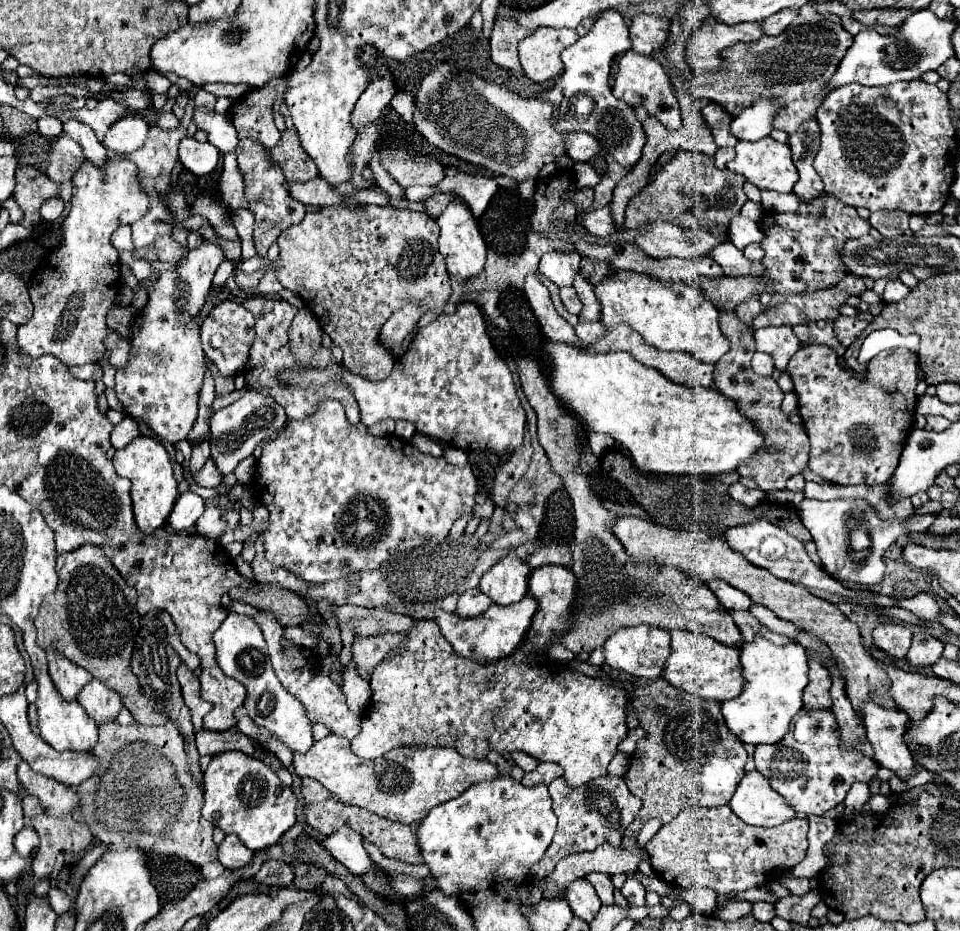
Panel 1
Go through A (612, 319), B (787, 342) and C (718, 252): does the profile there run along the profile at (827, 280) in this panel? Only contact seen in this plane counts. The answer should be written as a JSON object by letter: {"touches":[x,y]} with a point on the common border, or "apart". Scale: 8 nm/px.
{"A":{"touches":[706,297]},"B":"apart","C":{"touches":[748,274]}}

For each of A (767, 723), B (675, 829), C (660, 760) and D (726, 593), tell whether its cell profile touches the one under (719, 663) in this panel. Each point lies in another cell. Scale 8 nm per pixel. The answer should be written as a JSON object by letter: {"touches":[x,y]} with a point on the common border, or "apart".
{"A":{"touches":[741,678]},"B":"apart","C":{"touches":[688,692]},"D":"apart"}

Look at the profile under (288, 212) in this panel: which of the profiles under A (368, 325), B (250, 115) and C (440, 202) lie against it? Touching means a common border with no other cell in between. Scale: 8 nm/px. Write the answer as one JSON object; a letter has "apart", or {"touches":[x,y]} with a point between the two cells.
{"A":{"touches":[290,226]},"B":{"touches":[256,141]},"C":"apart"}

